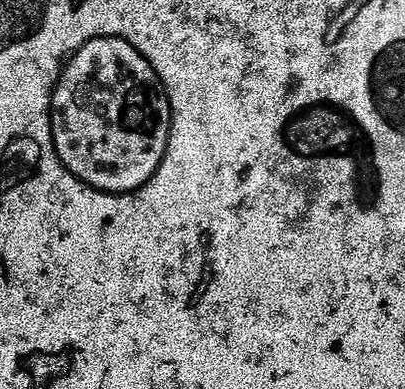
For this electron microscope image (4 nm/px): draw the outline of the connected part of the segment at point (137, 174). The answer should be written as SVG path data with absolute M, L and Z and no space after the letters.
M97 38L88 44L84 44L74 57L66 63L62 77L58 80L58 88L54 95L54 106L62 113L61 125L56 130L56 141L58 143L58 155L62 162L77 176L81 182L87 182L95 186L97 190L106 190L110 194L132 194L142 186L147 186L154 174L160 168L160 160L164 160L164 148L168 145L168 127L166 127L166 98L162 98L162 90L158 90L158 82L154 82L154 74L150 74L150 66L134 54L134 46L125 42L123 38Z

